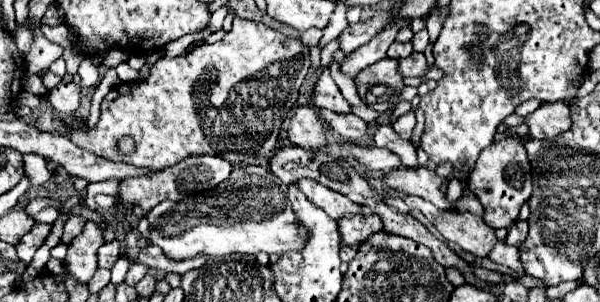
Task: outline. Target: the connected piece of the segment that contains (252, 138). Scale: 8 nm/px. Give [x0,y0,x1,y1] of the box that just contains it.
[35,17,309,171]

